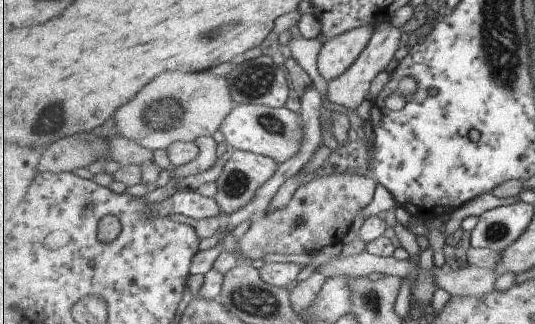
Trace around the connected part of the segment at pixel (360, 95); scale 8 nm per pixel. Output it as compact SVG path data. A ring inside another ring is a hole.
M390 21L378 25L378 32L373 36L372 42L366 48L364 54L356 61L353 68L348 73L344 73L336 81L328 82L324 87L324 104L332 108L356 109L364 104L368 94L372 92L374 80L384 72L392 60L396 58L400 47L404 46L403 34L400 34L400 27L393 26Z

